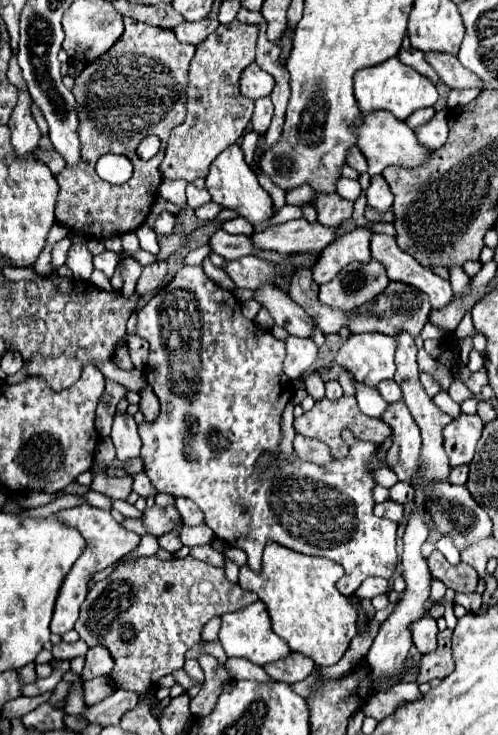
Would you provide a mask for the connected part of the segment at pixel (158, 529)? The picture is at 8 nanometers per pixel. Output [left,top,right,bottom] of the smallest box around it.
[142,506,180,536]

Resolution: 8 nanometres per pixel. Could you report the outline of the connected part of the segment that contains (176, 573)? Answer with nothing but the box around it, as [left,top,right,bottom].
[76,556,256,694]

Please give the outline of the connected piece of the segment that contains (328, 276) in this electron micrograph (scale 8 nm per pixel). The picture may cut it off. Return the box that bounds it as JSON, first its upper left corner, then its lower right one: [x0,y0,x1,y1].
[312,226,372,286]

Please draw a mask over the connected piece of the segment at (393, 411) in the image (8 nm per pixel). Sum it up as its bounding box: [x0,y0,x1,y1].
[380,402,420,482]

